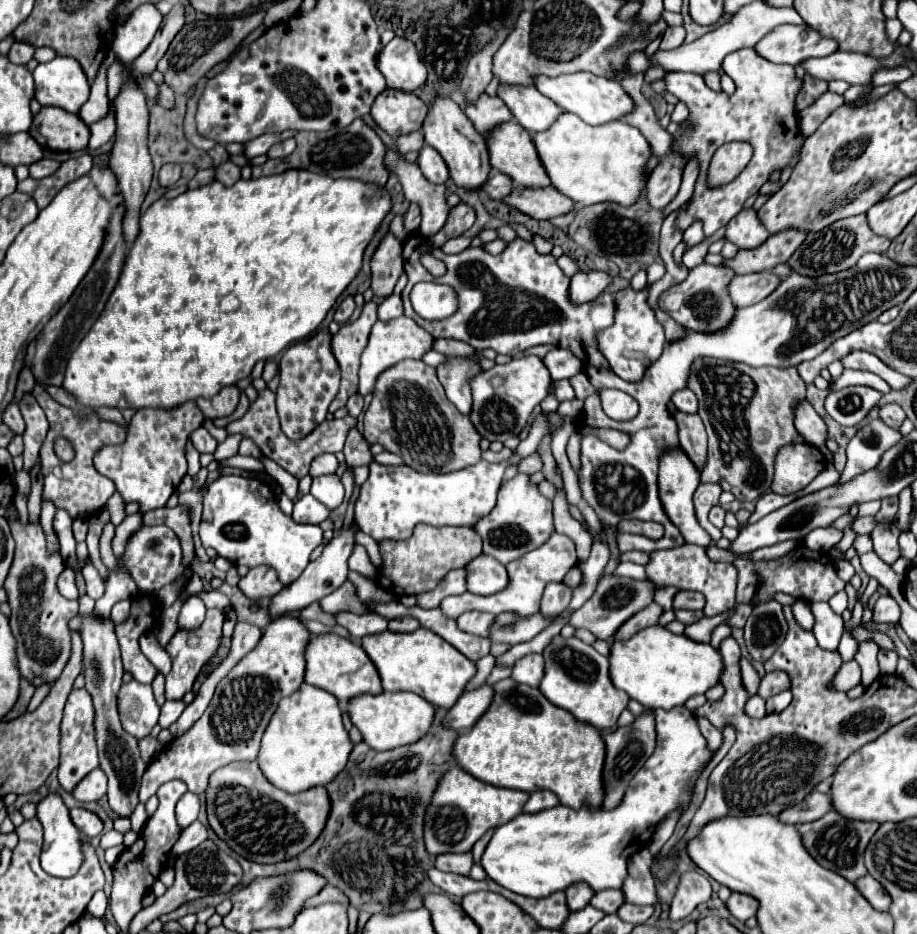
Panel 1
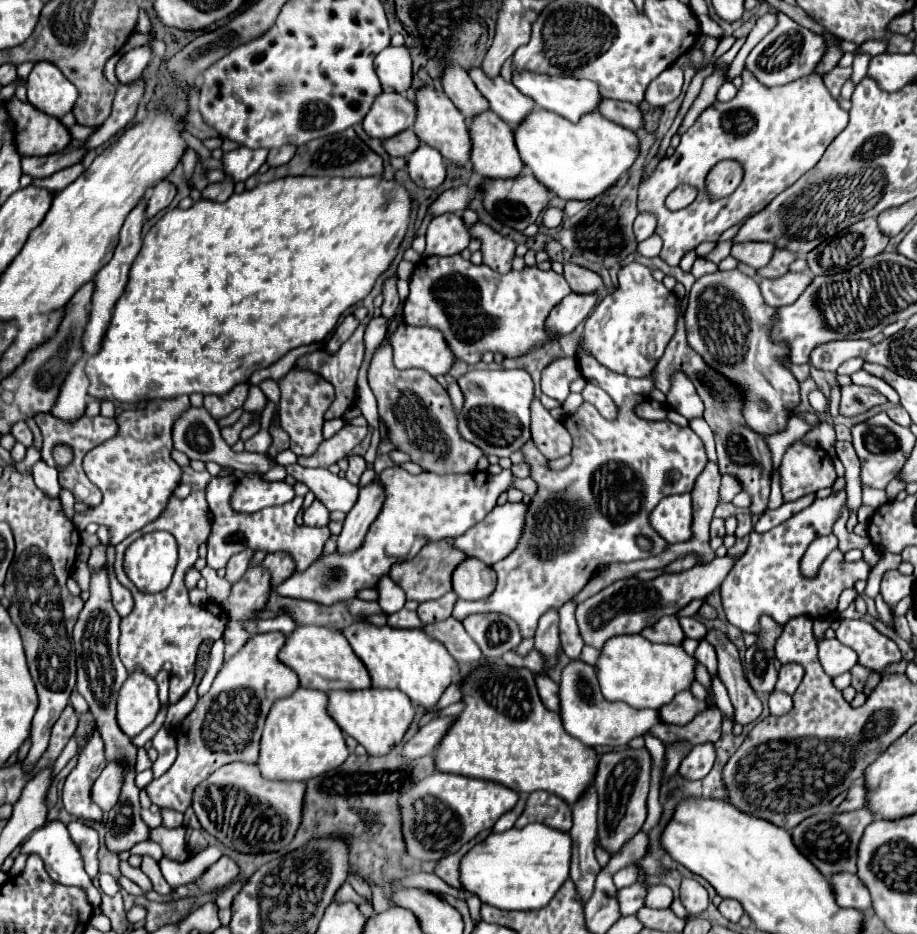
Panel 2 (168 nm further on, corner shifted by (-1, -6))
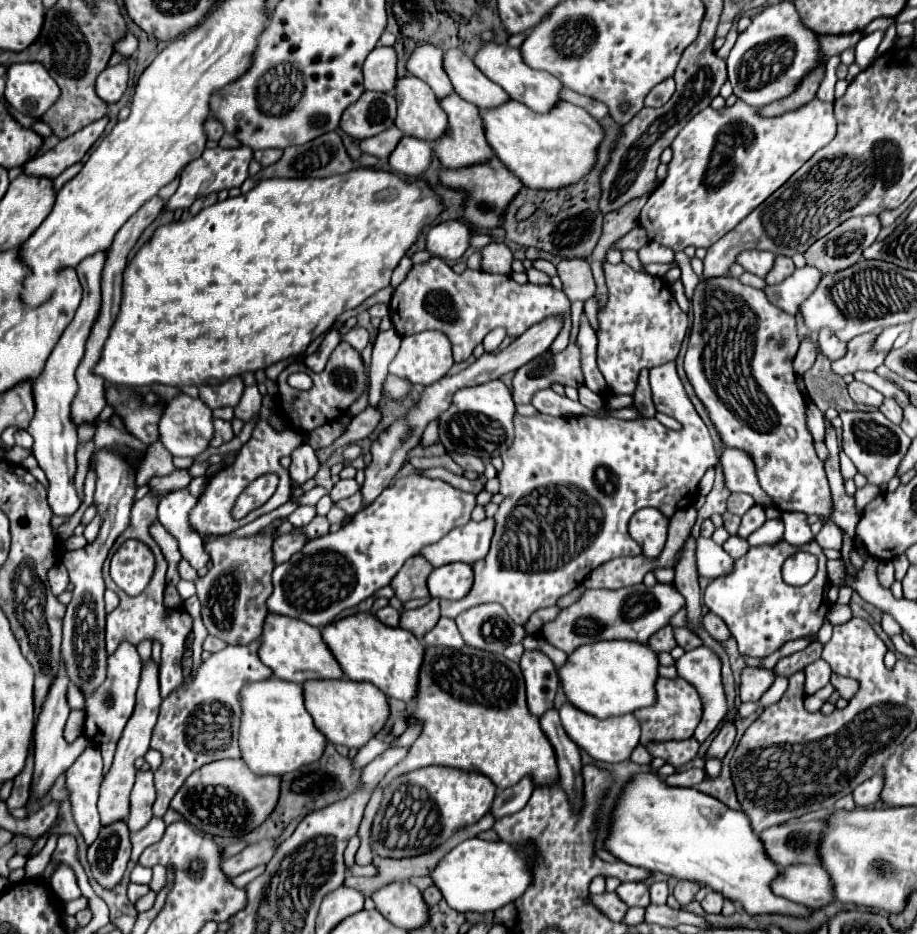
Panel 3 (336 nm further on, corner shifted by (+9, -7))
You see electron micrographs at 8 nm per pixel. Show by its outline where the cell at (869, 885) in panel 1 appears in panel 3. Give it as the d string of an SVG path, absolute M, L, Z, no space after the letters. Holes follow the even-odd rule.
M790 865L772 885L776 895L806 907L822 909L834 901L834 885L820 865Z

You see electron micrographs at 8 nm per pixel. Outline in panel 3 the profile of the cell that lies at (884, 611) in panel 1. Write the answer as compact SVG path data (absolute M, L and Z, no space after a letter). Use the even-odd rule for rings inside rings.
M880 561L880 565L878 565L878 581L886 589L892 587L892 583L894 583L894 567L892 567L890 561Z

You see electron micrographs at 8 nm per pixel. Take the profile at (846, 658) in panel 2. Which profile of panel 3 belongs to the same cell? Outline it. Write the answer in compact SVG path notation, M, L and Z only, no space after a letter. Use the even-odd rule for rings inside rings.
M818 659L814 663L810 663L806 669L806 695L816 693L818 689L822 689L826 683L830 683L830 665L824 659Z

